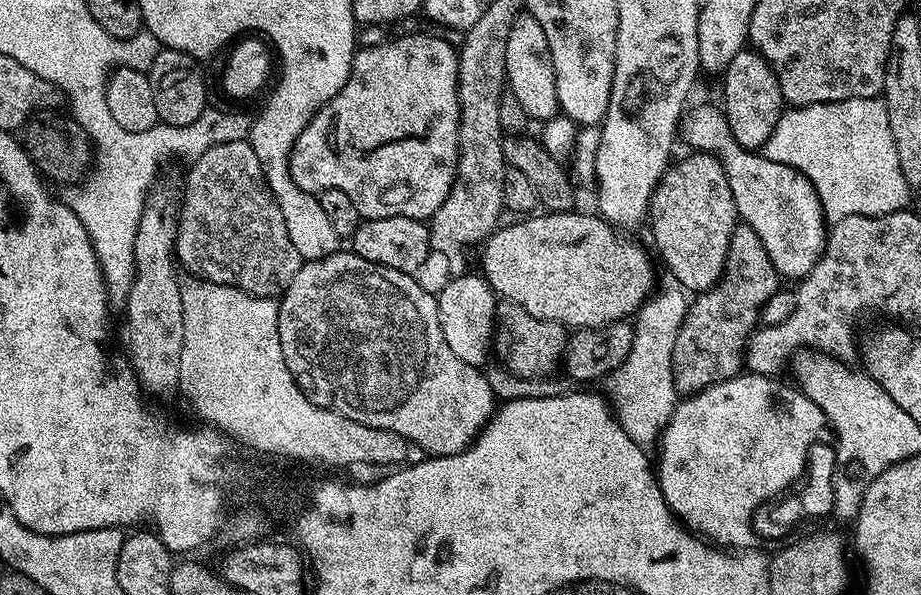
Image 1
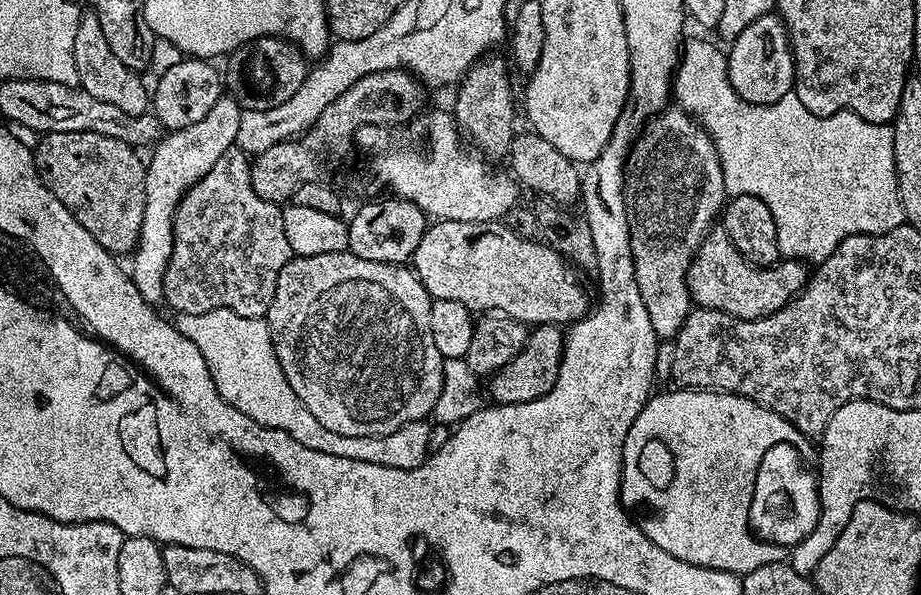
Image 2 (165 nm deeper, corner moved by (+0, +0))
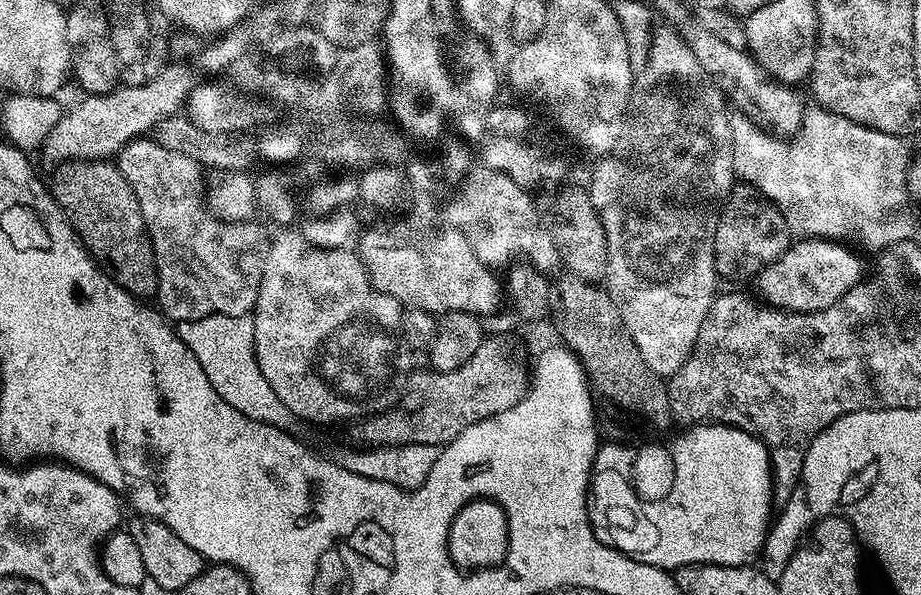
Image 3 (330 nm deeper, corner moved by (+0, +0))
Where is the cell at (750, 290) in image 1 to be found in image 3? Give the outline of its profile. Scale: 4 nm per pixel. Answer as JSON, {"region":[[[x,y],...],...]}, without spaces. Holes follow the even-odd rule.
{"region":[[[743,182],[737,183],[728,193],[720,214],[718,230],[714,234],[716,271],[724,276],[755,277],[757,272],[770,266],[790,243],[786,218],[757,188]]]}

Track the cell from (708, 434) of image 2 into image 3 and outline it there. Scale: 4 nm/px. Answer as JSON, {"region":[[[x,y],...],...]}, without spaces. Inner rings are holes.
{"region":[[[705,422],[689,427],[684,430],[684,433],[677,438],[672,444],[672,464],[668,461],[668,452],[664,448],[644,448],[637,454],[632,446],[625,446],[620,442],[608,442],[601,447],[600,451],[596,454],[596,460],[592,463],[592,474],[598,474],[598,468],[602,468],[602,472],[610,470],[610,472],[620,472],[624,474],[624,478],[634,478],[634,476],[646,476],[646,474],[654,474],[656,480],[660,480],[666,476],[666,484],[662,484],[662,490],[670,490],[672,498],[672,512],[670,512],[670,520],[672,526],[664,526],[668,528],[666,534],[662,534],[664,540],[664,548],[666,552],[658,552],[658,554],[650,554],[648,556],[648,564],[650,566],[658,566],[665,570],[679,570],[687,568],[689,564],[717,564],[718,566],[734,566],[735,568],[742,568],[753,563],[752,559],[760,552],[760,547],[764,544],[764,539],[770,536],[770,525],[774,520],[774,485],[772,482],[772,460],[768,456],[768,448],[759,436],[751,436],[748,432],[742,431],[740,428],[733,428],[730,424],[714,424]]]}

